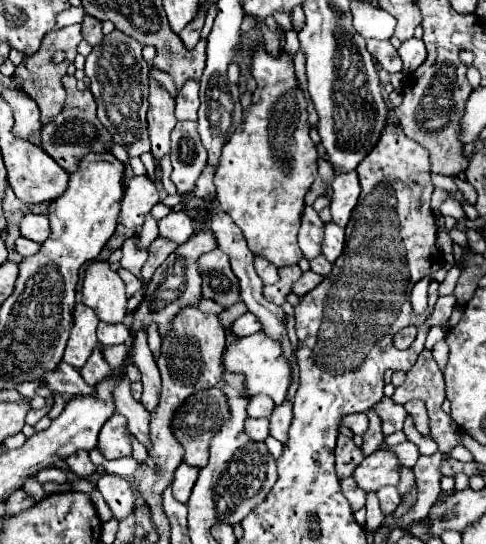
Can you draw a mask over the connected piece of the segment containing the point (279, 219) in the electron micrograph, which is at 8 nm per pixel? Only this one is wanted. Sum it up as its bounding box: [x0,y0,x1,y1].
[215,46,317,268]

